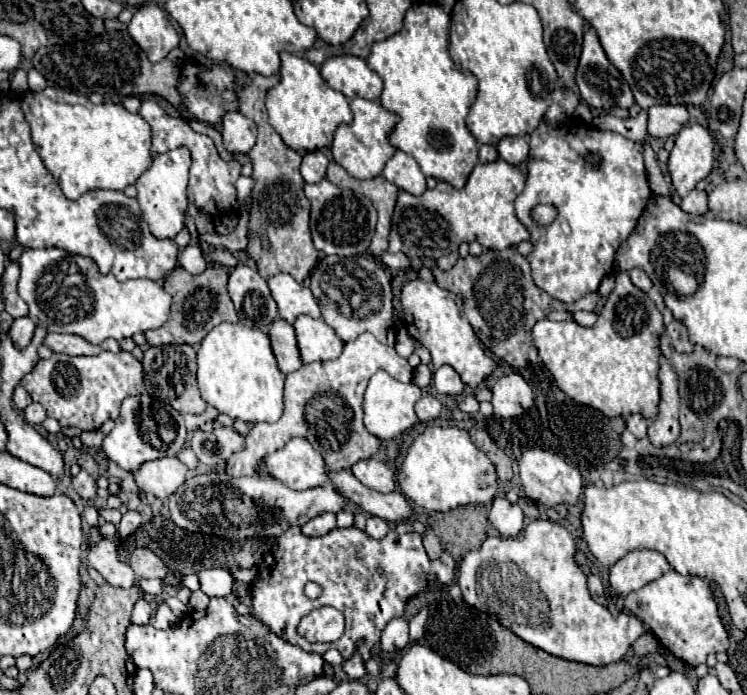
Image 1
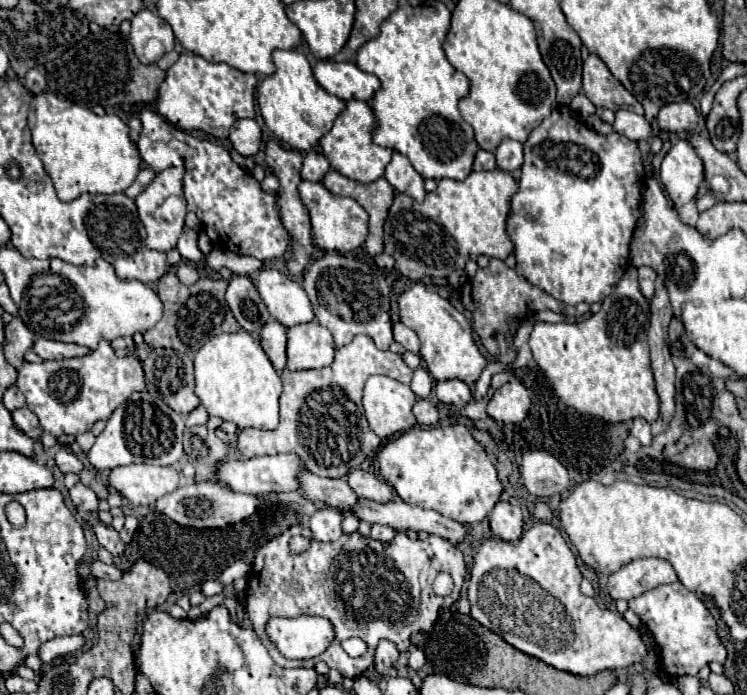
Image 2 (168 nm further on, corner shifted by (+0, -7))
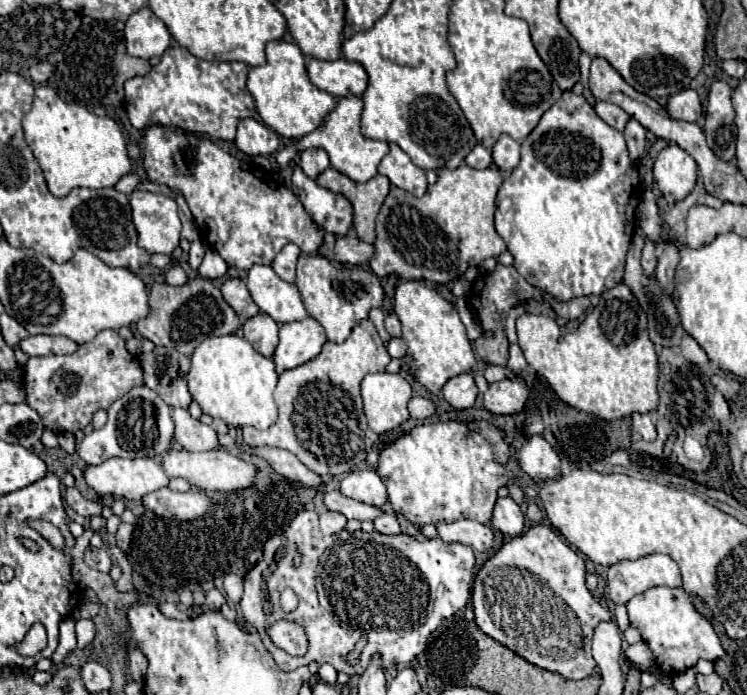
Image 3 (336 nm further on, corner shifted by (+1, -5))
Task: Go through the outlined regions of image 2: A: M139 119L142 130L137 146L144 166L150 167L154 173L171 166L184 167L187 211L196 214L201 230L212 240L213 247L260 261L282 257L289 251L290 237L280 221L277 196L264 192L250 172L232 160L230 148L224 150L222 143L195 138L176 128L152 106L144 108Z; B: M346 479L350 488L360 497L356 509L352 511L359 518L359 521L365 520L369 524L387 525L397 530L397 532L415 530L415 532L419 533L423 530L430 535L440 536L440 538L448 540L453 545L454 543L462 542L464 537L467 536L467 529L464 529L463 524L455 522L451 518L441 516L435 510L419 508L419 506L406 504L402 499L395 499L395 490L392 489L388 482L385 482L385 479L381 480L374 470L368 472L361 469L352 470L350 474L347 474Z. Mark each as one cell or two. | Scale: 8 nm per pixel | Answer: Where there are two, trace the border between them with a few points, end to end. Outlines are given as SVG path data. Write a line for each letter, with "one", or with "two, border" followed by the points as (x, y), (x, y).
A: one
B: two, border (360, 499), (364, 498), (378, 502), (395, 499)

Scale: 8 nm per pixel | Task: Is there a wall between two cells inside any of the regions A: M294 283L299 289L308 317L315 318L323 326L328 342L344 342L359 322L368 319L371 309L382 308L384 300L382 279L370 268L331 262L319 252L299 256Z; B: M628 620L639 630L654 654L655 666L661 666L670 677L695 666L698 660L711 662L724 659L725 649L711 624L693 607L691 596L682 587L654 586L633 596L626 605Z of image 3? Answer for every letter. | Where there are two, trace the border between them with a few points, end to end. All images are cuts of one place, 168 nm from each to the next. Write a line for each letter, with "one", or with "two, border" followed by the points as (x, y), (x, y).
A: one
B: one

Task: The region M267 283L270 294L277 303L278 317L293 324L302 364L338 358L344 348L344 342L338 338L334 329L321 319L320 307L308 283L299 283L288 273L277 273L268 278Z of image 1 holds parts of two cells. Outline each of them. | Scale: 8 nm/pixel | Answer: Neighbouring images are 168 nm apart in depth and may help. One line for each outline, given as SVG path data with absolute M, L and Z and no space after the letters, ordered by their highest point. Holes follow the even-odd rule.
M277 273L267 280L270 294L277 303L279 318L290 324L300 315L321 318L320 307L308 283L299 283L288 273Z
M302 314L293 327L302 364L331 361L341 355L344 342L321 318Z

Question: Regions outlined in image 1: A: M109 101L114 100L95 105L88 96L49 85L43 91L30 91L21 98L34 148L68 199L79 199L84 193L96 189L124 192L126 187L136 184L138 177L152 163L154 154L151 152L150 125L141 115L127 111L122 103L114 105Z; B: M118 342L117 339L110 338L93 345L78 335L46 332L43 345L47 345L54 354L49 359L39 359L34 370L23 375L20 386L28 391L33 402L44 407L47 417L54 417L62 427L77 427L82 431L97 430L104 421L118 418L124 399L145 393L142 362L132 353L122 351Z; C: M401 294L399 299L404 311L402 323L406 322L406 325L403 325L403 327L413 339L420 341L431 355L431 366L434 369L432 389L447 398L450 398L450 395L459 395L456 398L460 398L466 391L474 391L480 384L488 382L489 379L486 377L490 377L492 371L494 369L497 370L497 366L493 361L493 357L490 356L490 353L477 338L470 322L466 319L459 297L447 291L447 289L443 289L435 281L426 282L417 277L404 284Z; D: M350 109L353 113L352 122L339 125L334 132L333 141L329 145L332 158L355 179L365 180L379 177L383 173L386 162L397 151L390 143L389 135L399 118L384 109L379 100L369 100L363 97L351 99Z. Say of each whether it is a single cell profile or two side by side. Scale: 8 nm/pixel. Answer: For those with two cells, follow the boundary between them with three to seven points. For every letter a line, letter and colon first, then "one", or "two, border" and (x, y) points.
A: one
B: two, border (121, 350), (117, 352), (102, 350), (90, 355), (54, 353)
C: two, border (434, 369), (447, 364), (461, 378), (468, 389)
D: one

